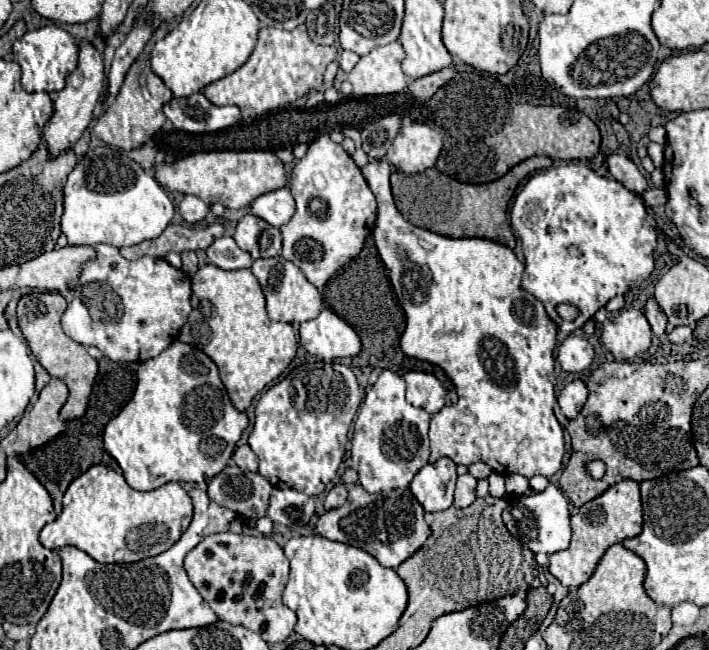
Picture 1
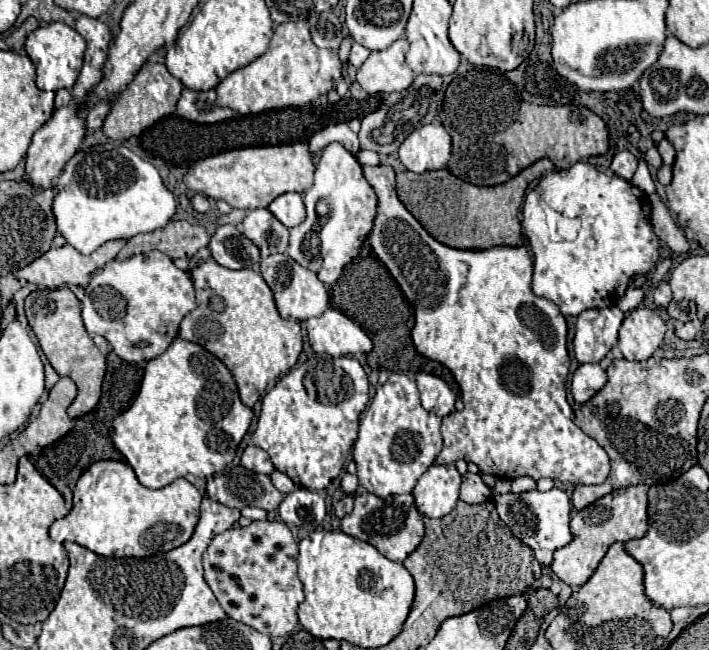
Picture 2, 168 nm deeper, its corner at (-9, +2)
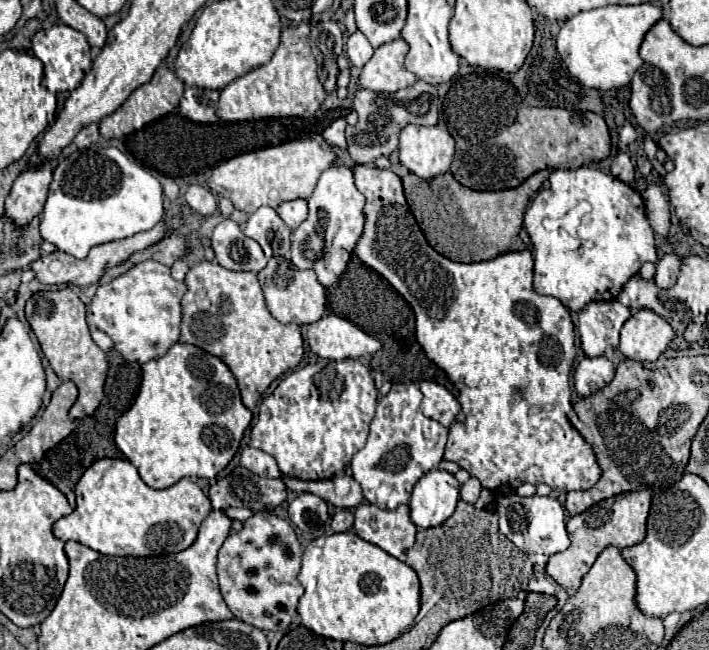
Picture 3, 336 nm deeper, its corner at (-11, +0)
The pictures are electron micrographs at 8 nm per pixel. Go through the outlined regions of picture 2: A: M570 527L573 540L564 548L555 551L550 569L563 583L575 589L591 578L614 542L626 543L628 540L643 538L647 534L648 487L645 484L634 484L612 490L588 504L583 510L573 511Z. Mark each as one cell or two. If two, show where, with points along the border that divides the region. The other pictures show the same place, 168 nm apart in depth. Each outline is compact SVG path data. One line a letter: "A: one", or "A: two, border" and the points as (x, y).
A: one

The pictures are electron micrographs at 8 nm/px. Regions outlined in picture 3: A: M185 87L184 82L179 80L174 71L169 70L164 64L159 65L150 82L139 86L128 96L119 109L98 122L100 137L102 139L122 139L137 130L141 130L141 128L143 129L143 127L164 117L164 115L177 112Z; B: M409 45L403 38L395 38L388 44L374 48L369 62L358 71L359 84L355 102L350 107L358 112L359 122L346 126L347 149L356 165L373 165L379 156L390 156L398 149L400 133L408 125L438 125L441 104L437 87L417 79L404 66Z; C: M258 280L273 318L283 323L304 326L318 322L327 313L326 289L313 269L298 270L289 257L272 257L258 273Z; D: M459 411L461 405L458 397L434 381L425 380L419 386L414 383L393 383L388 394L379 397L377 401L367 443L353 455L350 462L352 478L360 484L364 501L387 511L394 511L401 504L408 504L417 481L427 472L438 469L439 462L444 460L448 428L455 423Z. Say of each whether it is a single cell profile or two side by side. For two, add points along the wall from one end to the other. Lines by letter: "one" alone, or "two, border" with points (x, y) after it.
A: one
B: two, border (417, 81), (408, 87), (392, 92), (377, 92), (358, 87)
C: one
D: two, border (419, 386), (419, 391), (422, 394), (420, 410), (427, 417), (435, 419), (447, 429)

